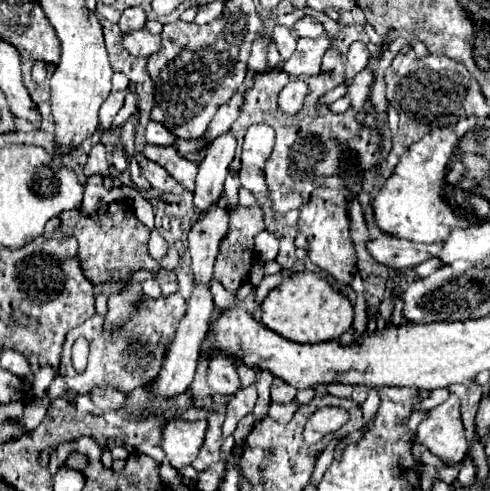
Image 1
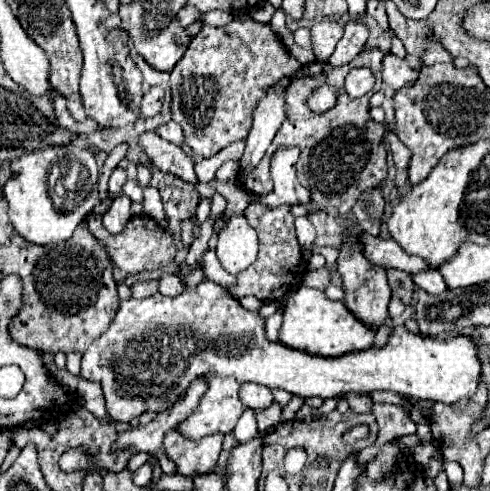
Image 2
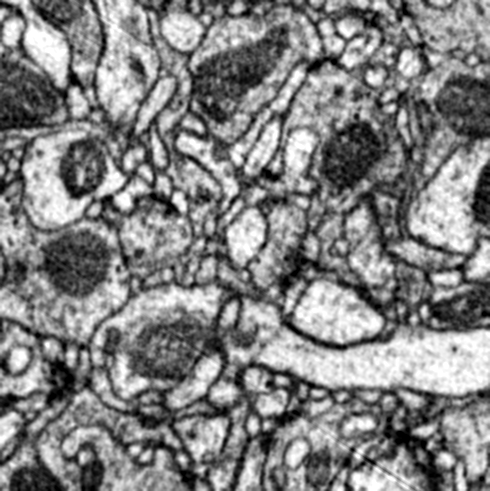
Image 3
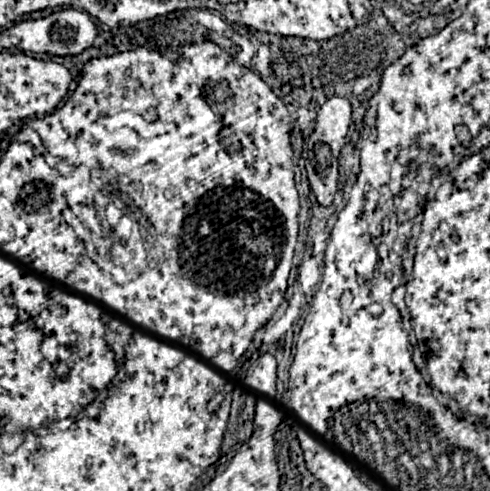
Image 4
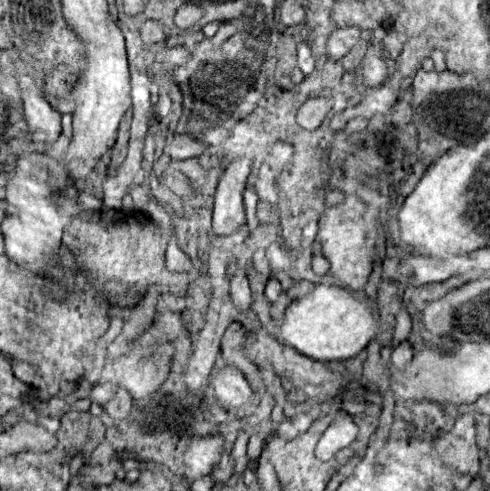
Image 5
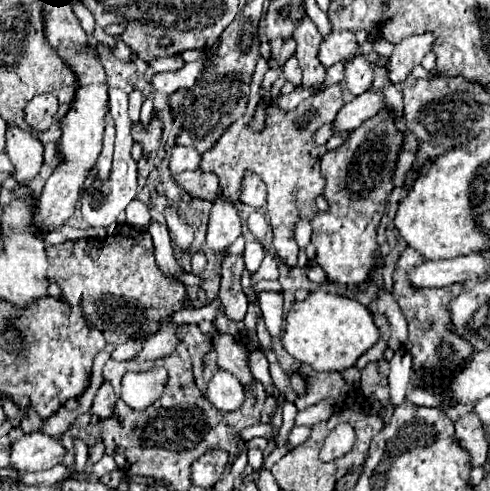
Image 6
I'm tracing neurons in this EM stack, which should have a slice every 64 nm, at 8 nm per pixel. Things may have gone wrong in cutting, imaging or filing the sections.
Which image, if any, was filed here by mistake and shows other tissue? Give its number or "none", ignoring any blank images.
4

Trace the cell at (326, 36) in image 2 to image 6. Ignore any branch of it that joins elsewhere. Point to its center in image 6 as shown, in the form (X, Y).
(337, 45)

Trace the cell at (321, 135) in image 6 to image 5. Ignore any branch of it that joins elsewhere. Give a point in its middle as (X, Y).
(338, 123)

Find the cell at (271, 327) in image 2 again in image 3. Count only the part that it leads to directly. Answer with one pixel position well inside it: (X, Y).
(293, 291)

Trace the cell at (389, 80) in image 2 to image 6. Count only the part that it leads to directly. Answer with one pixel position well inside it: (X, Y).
(358, 76)

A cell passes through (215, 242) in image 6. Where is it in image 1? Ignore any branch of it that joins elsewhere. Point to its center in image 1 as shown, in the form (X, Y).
(214, 170)

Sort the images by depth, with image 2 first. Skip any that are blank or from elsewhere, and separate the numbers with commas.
2, 3, 1, 5, 6

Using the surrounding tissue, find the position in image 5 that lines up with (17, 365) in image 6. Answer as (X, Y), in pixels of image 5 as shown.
(29, 334)

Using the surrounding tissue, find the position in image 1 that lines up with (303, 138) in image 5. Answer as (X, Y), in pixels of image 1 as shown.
(283, 122)

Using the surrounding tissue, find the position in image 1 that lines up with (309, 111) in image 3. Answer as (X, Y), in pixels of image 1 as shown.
(265, 112)

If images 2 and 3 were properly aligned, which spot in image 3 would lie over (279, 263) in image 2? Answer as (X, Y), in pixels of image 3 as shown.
(289, 253)

